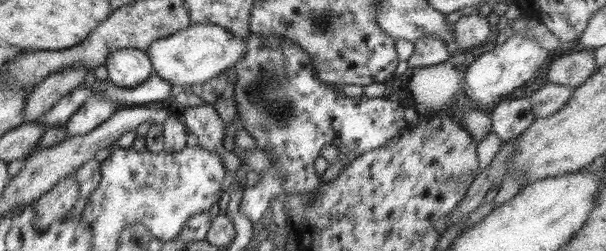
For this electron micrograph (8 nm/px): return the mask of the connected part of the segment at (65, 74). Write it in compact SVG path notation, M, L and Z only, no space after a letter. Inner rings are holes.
M69 67L68 69L53 73L38 82L25 97L23 114L28 122L36 122L43 113L60 101L67 93L82 84L86 75L93 69L87 67Z

